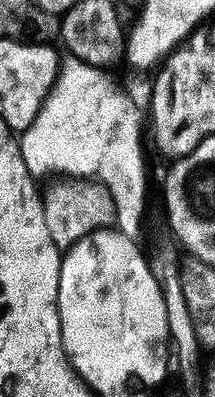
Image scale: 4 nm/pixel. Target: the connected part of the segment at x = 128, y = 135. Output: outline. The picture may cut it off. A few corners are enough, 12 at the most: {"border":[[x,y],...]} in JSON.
{"border":[[60,60],[20,132],[34,177],[92,177],[136,236],[142,112],[121,83]]}

